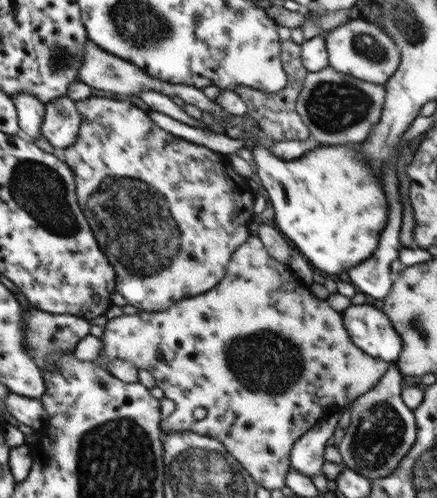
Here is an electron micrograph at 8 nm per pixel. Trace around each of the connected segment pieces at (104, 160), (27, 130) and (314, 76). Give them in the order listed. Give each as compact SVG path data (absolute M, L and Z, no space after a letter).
M92 96L75 101L75 105L80 113L82 124L80 124L76 142L64 149L64 160L66 160L65 163L72 170L75 178L75 193L79 207L93 230L98 246L101 246L103 253L108 257L110 264L116 271L115 290L118 291L118 294L122 294L122 298L125 298L130 306L135 306L142 311L158 312L170 308L178 301L204 294L210 288L218 285L224 278L232 253L251 235L248 226L252 223L254 216L252 210L256 194L254 185L234 171L227 155L212 151L204 145L186 141L158 128L155 122L150 119L149 112L136 107L132 102Z
M27 92L15 94L12 98L17 110L17 121L23 135L29 140L42 139L42 121L45 104Z
M330 66L318 70L318 72L307 72L302 90L299 92L296 110L301 116L303 124L308 128L310 138L324 142L324 144L357 144L367 139L372 128L378 125L383 104L385 103L386 89L384 84L366 82L353 76L338 72Z

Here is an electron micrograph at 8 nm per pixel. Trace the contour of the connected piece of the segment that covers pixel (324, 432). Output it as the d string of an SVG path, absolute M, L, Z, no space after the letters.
M338 413L323 415L321 421L306 431L291 448L289 467L310 478L322 475L326 442L338 426Z

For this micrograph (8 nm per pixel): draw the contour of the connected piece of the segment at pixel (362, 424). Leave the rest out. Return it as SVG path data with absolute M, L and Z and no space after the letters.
M392 364L384 376L362 397L349 406L350 424L338 445L346 468L371 482L390 476L408 454L417 439L414 411L402 400L402 374Z

